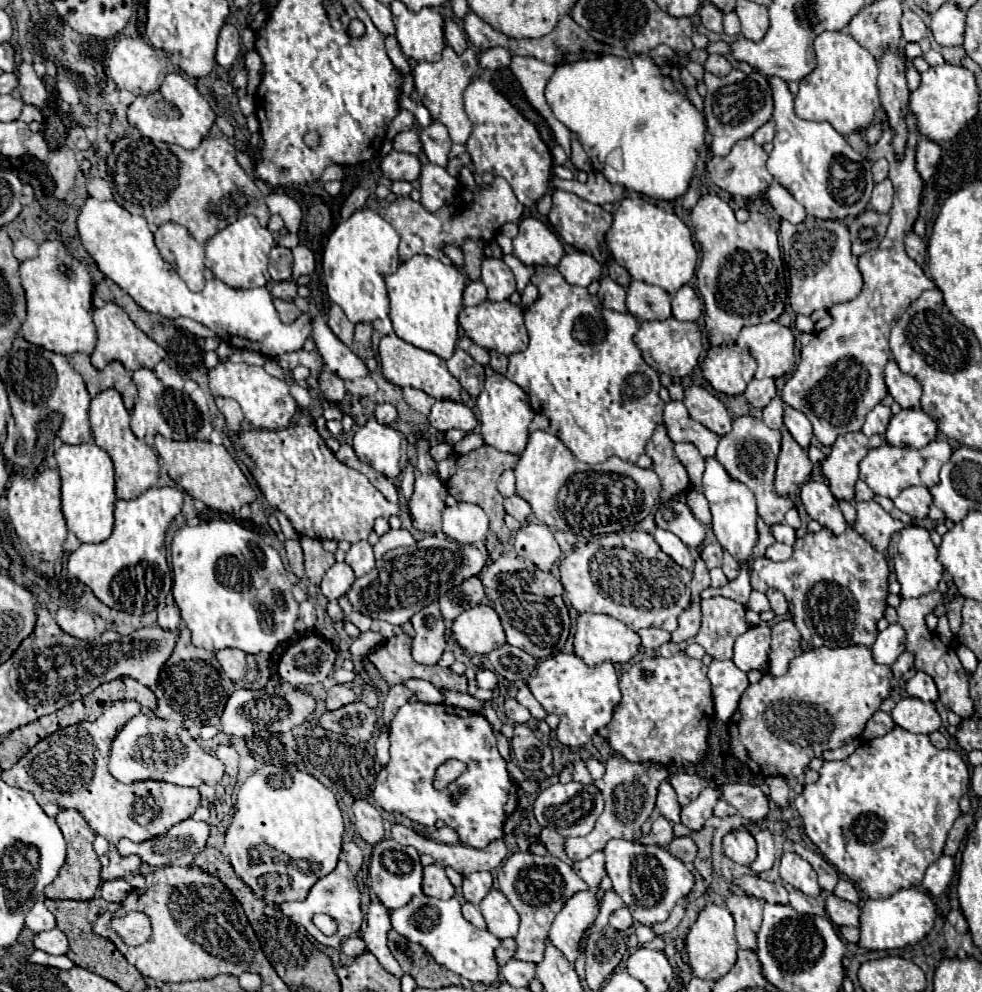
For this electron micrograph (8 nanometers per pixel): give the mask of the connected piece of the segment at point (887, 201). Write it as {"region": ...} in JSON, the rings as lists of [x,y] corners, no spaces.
{"region":[[[886,178],[884,182],[880,182],[880,184],[874,186],[870,204],[872,204],[872,208],[874,208],[876,212],[890,212],[890,208],[892,208],[892,198],[894,198],[894,188],[892,188],[890,178]]]}

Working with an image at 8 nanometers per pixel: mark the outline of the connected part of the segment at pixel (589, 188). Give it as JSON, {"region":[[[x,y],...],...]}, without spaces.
{"region":[[[478,76],[468,84],[468,88],[464,90],[464,108],[474,126],[468,138],[468,154],[472,156],[468,170],[472,174],[490,172],[494,176],[502,176],[510,180],[510,186],[516,192],[516,198],[524,206],[536,204],[550,188],[574,192],[576,196],[592,204],[598,204],[598,206],[614,204],[620,198],[624,198],[622,186],[610,184],[602,174],[596,174],[596,172],[590,172],[588,182],[584,184],[564,182],[560,178],[554,178],[552,176],[552,154],[548,146],[542,142],[534,124],[528,122],[486,78]]]}

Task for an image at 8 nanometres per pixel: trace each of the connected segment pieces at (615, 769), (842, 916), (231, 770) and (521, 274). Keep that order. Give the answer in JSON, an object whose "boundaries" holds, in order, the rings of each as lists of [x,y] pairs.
{"boundaries":[[[[612,754],[606,762],[606,774],[594,782],[594,786],[602,792],[604,796],[604,812],[600,814],[594,830],[588,836],[582,838],[568,838],[564,842],[564,852],[568,854],[570,860],[578,862],[588,858],[592,852],[602,850],[608,840],[612,838],[624,838],[634,842],[636,838],[642,838],[642,824],[648,820],[656,806],[656,796],[658,796],[658,786],[668,778],[668,768],[664,764],[656,762],[630,762],[622,758],[620,754]]],[[[828,896],[826,912],[836,926],[860,926],[860,908],[852,902]]],[[[218,746],[216,748],[216,756],[224,762],[228,776],[236,776],[238,774],[238,752],[232,746]]],[[[504,254],[502,256],[502,260],[512,268],[512,272],[514,272],[514,276],[516,276],[516,284],[518,284],[518,292],[522,294],[524,292],[524,286],[530,282],[530,276],[534,274],[534,270],[532,270],[532,266],[526,266],[526,264],[522,264],[516,256],[510,256],[510,254]]]]}

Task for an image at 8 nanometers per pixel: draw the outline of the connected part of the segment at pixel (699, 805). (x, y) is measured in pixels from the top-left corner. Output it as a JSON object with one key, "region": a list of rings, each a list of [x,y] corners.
{"region":[[[710,784],[706,786],[696,800],[692,800],[688,806],[682,808],[682,824],[688,826],[690,830],[700,830],[708,818],[714,816],[714,806],[720,800],[720,786]]]}

